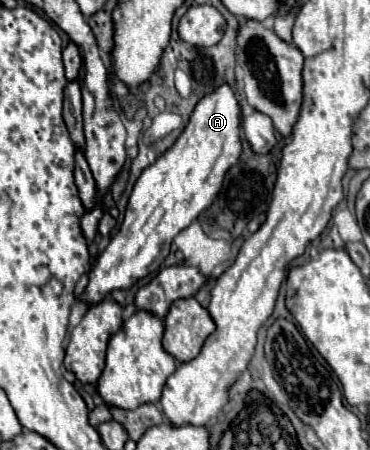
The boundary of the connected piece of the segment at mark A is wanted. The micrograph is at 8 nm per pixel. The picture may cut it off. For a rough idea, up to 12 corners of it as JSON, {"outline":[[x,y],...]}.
{"outline":[[237,95],[197,103],[137,179],[79,299],[155,273],[237,163]]}

